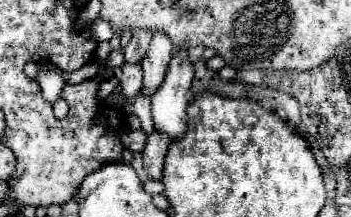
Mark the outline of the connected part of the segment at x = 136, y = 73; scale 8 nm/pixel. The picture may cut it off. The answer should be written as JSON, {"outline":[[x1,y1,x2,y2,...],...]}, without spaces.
{"outline":[[124,63,122,65,122,95,134,97,142,89,142,67,140,63]]}

